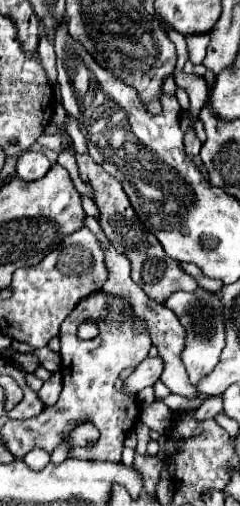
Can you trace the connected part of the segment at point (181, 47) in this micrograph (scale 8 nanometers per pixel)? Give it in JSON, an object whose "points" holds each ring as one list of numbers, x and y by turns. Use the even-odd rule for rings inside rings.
{"points":[[168,29,167,36,174,43,175,48,176,48,177,59,176,59,175,68,177,70,182,70,185,63,189,59,187,45,184,40,185,36,181,35,180,33,177,33,177,31,173,29]]}

